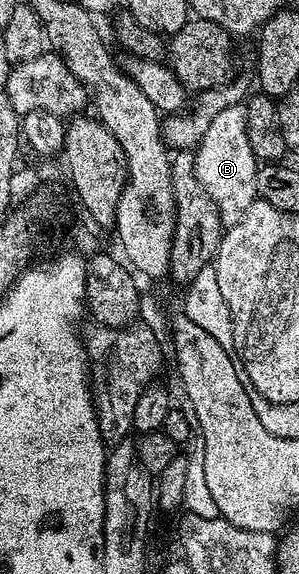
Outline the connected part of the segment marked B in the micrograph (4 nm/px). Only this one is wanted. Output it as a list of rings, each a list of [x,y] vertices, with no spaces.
[[[244,105],[223,108],[211,128],[195,147],[195,172],[203,192],[217,205],[217,211],[226,227],[233,226],[251,208],[257,197],[257,171],[259,163],[253,154]]]

